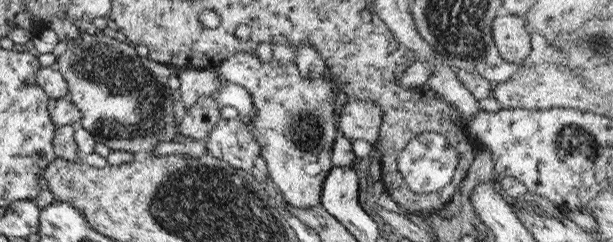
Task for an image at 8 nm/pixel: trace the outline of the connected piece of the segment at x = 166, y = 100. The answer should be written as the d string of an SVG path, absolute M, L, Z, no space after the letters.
M78 30L75 40L66 40L65 49L51 65L62 75L67 85L66 97L81 113L79 123L92 135L96 143L106 145L110 150L127 151L132 155L138 151L152 151L160 141L179 138L172 112L172 90L168 88L168 76L172 68L151 61L147 56L138 57L131 43L124 39L105 36L102 32L90 35Z

